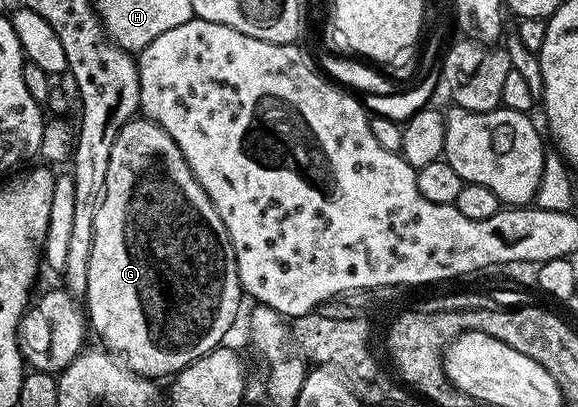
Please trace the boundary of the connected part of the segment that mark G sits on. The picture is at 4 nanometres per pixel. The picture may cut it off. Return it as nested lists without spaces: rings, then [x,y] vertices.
[[[144,118],[128,120],[119,130],[119,134],[111,146],[111,160],[107,162],[107,186],[101,196],[99,210],[95,214],[95,238],[91,242],[91,266],[87,266],[87,290],[83,300],[87,305],[88,323],[91,325],[92,331],[93,328],[97,331],[98,338],[102,340],[100,343],[112,355],[118,357],[126,368],[130,368],[139,376],[150,378],[169,375],[172,377],[174,374],[182,372],[191,362],[195,362],[203,354],[218,347],[224,341],[221,339],[228,334],[229,327],[237,320],[237,311],[241,308],[243,293],[231,238],[211,202],[211,198],[207,198],[203,186],[199,186],[195,174],[187,166],[179,146],[175,146],[171,134],[167,134],[167,130],[163,130],[161,125],[154,120]]]

